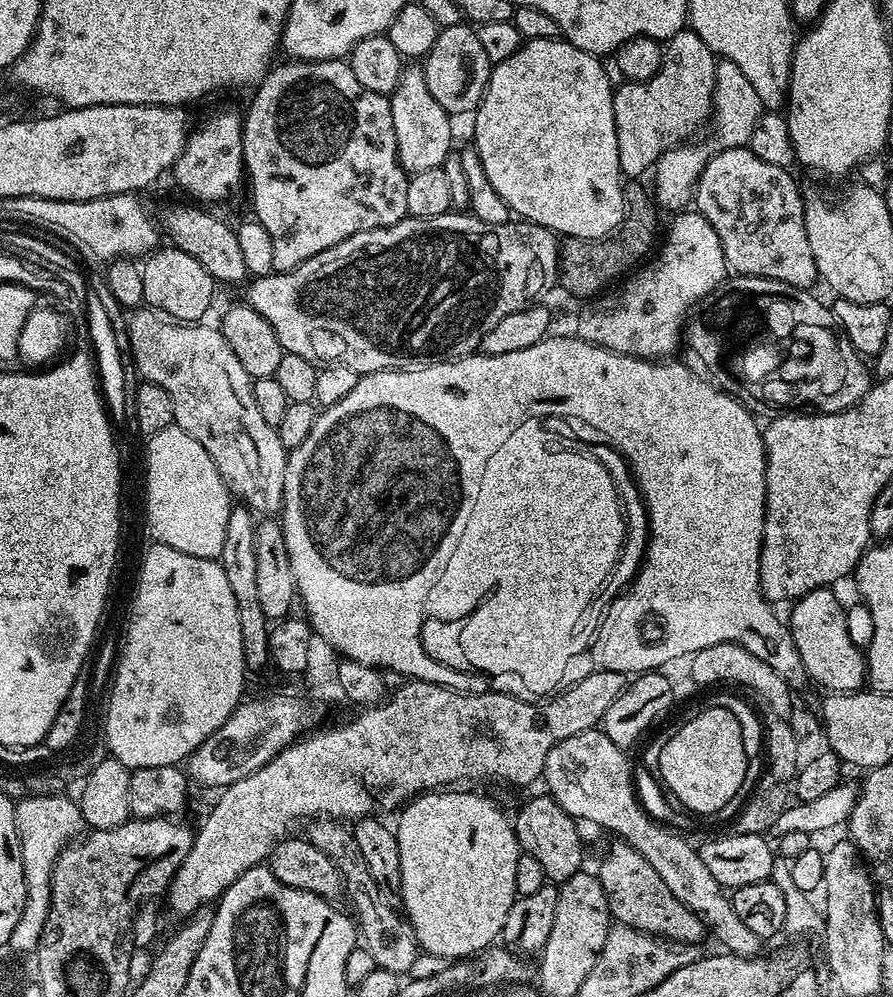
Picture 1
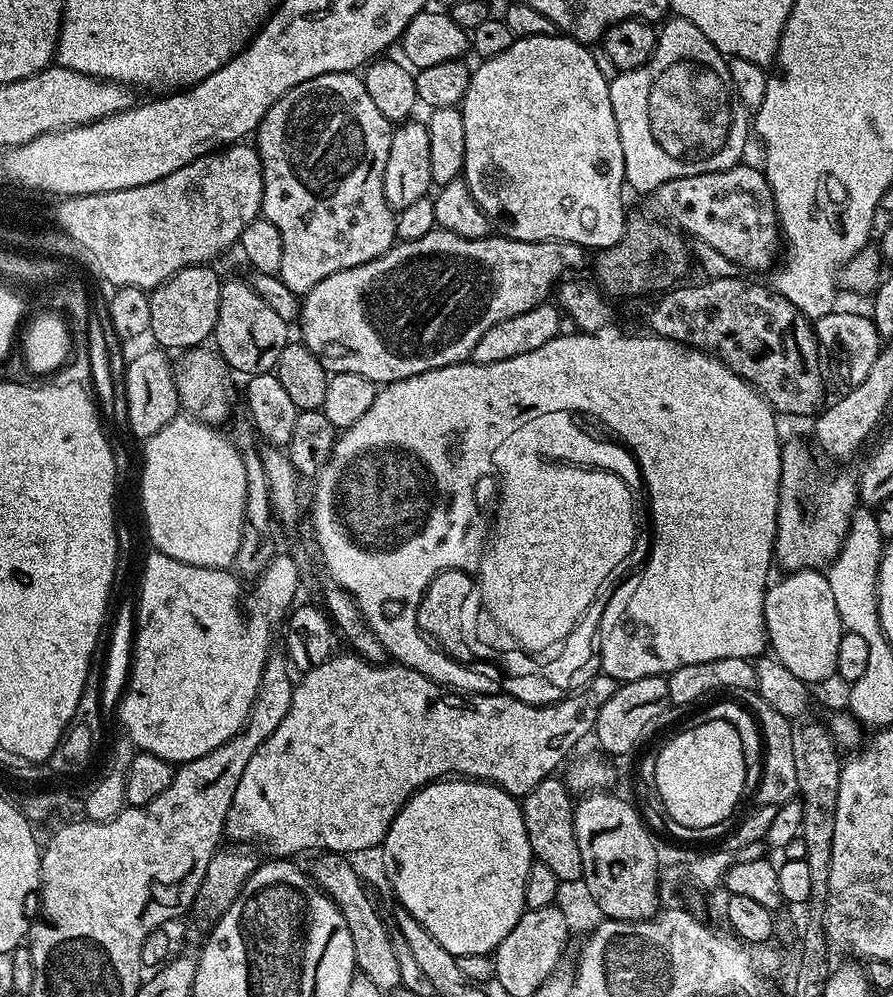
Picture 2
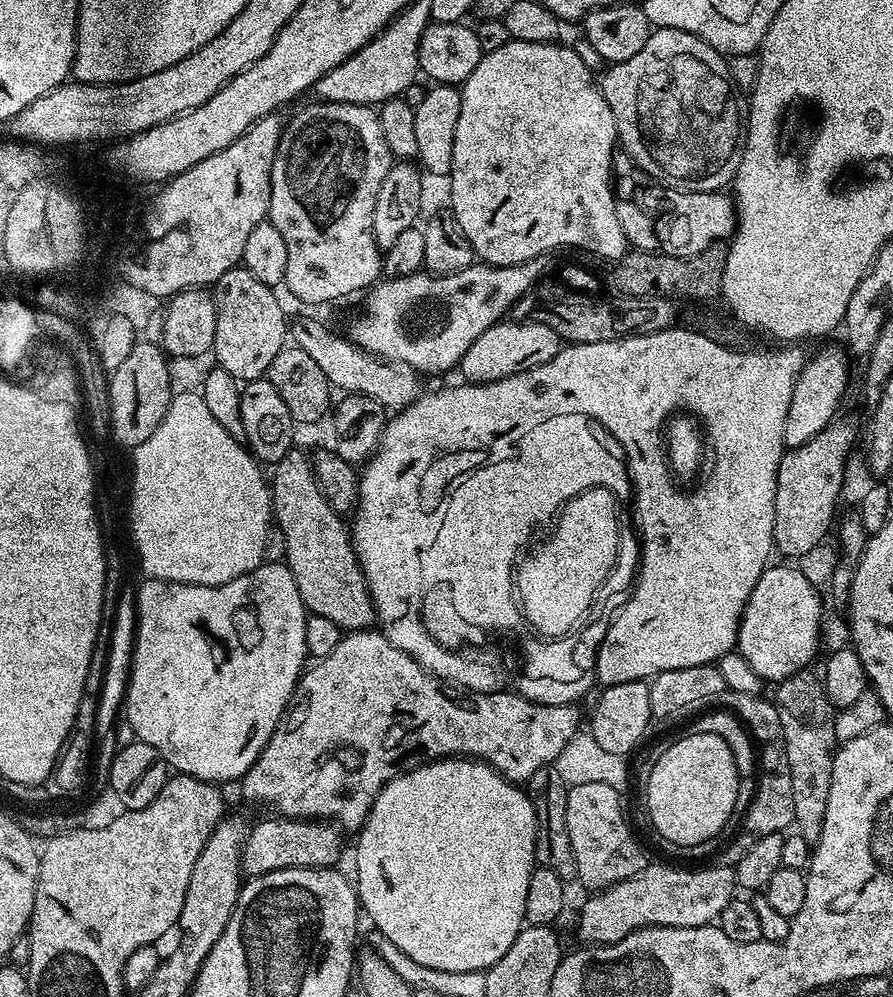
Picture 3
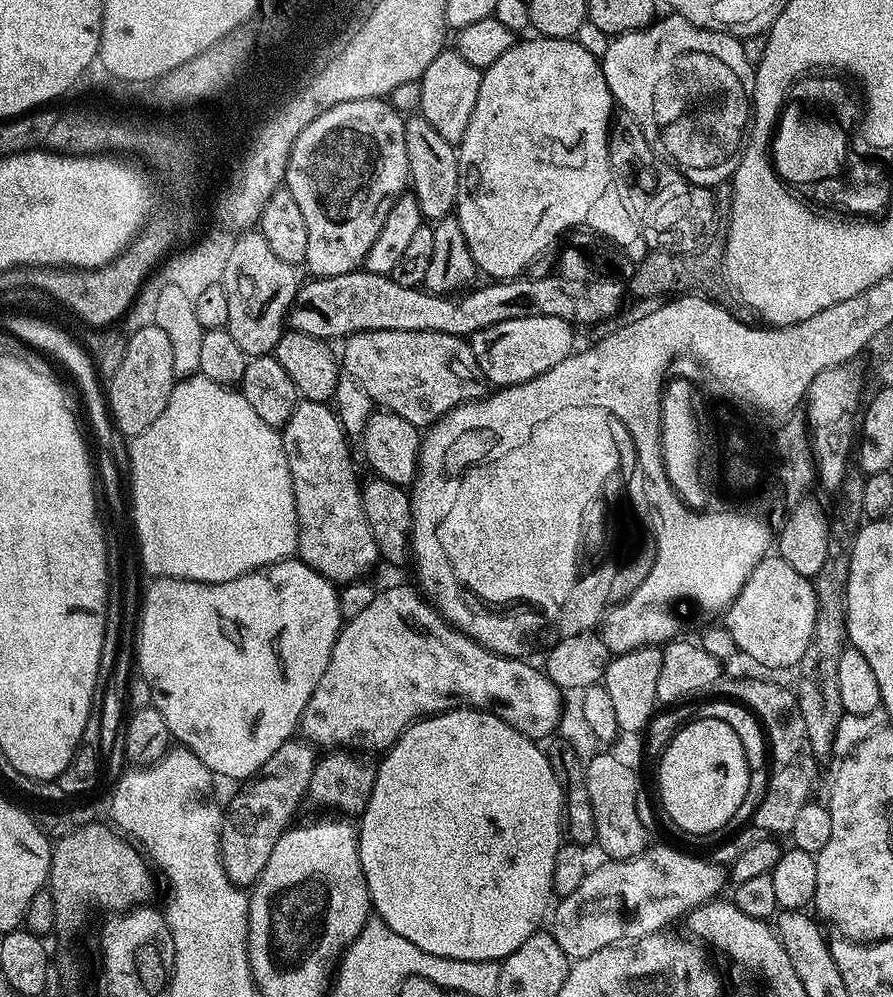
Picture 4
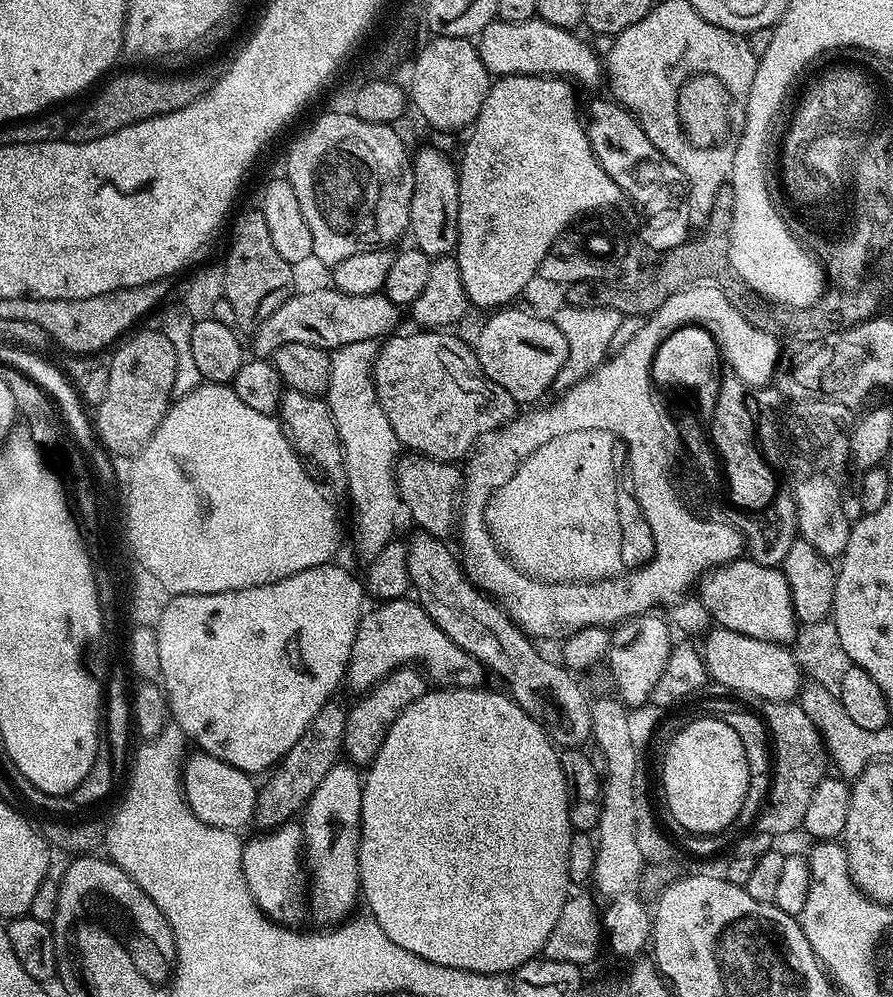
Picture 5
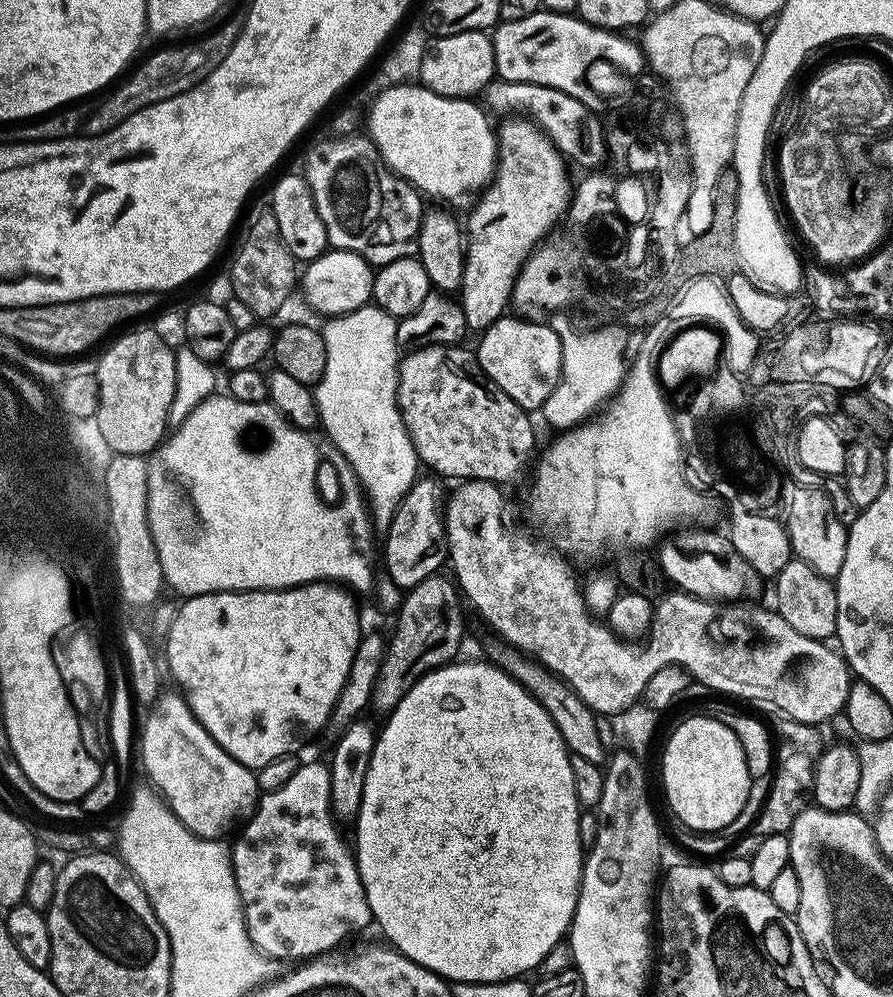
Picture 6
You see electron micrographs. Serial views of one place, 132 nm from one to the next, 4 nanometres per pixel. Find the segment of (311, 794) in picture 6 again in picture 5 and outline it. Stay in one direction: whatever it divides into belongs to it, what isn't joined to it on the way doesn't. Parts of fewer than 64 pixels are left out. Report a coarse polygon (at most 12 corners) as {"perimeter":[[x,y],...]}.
{"perimeter":[[301,825],[244,844],[242,884],[269,920],[306,904]]}

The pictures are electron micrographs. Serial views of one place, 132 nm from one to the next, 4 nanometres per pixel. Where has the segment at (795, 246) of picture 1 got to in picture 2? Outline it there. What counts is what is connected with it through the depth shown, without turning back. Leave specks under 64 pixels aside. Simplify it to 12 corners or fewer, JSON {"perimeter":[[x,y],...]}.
{"perimeter":[[741,162],[671,180],[650,212],[737,269],[781,251],[770,182]]}

